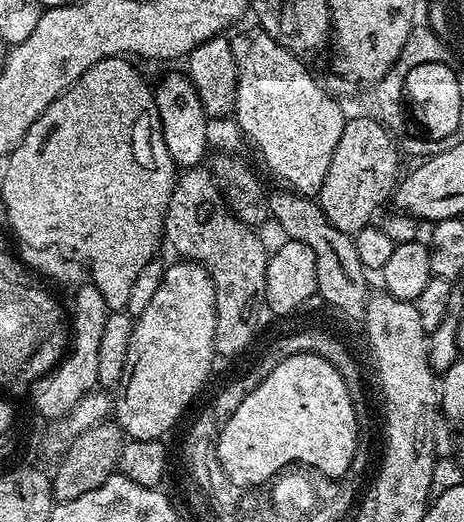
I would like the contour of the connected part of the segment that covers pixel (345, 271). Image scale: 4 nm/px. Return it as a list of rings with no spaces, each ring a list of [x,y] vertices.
[[[279,188],[276,194],[270,195],[269,214],[273,222],[287,233],[284,235],[290,241],[300,242],[313,248],[313,256],[317,260],[318,297],[320,299],[323,297],[333,309],[340,310],[344,319],[362,318],[367,310],[369,297],[368,275],[363,269],[361,260],[357,260],[354,237],[335,228],[314,197],[296,194],[286,188]]]

